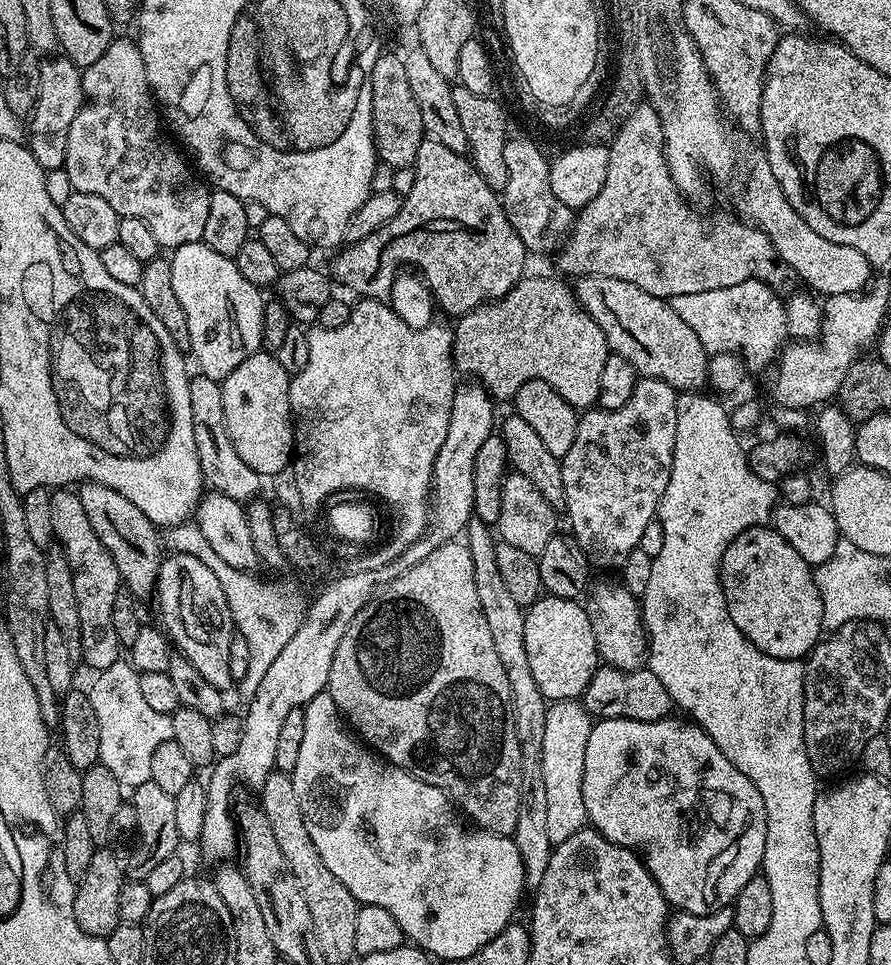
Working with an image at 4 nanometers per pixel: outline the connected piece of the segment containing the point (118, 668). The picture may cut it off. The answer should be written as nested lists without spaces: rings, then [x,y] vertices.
[[[121,658],[117,660],[114,666],[109,668],[99,669],[95,673],[96,681],[93,682],[92,688],[87,689],[88,697],[90,698],[90,706],[94,706],[94,714],[98,718],[98,754],[100,755],[99,763],[106,766],[106,770],[110,770],[110,774],[114,774],[114,778],[118,778],[118,782],[125,789],[131,790],[142,786],[142,782],[150,780],[150,758],[154,755],[154,750],[158,750],[158,746],[162,746],[162,742],[172,739],[174,734],[174,726],[172,725],[172,718],[169,714],[158,714],[158,710],[154,710],[144,699],[142,694],[142,686],[140,685],[141,673],[137,672],[132,667],[127,659]]]

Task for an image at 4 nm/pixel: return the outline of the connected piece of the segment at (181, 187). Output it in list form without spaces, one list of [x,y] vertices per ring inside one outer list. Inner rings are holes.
[[[113,38],[110,46],[106,46],[106,54],[102,54],[102,58],[98,58],[98,62],[89,68],[83,69],[82,75],[84,104],[78,110],[78,118],[74,118],[74,126],[70,126],[70,142],[66,142],[63,166],[69,175],[73,192],[98,194],[98,198],[114,206],[120,217],[142,218],[142,222],[150,226],[154,238],[158,238],[161,249],[171,250],[190,242],[203,241],[212,192],[194,171],[185,153],[175,143],[172,145],[160,129],[161,113],[153,97],[152,87],[148,85],[146,62],[142,60],[139,43],[135,39]]]

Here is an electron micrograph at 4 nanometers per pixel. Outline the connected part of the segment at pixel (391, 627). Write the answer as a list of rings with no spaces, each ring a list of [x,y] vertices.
[[[453,542],[438,546],[438,550],[433,550],[426,558],[422,558],[418,566],[406,570],[406,574],[384,585],[372,597],[371,602],[362,606],[362,610],[358,610],[358,614],[348,623],[347,630],[342,634],[342,642],[338,642],[338,650],[334,650],[334,658],[330,662],[330,678],[326,696],[333,700],[331,703],[335,711],[339,712],[347,723],[349,720],[353,724],[351,727],[355,735],[367,747],[379,753],[387,763],[396,764],[406,769],[411,776],[416,776],[422,782],[445,792],[453,805],[475,827],[487,828],[489,832],[499,836],[511,836],[514,826],[518,826],[520,813],[518,734],[514,734],[510,682],[506,679],[506,670],[502,670],[502,662],[497,652],[494,651],[494,642],[490,638],[490,626],[486,626],[486,614],[482,614],[482,606],[478,603],[478,590],[474,590],[474,558],[470,558],[467,543]]]

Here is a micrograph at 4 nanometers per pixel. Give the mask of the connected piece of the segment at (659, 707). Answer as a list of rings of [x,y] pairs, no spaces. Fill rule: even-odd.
[[[646,666],[627,672],[616,667],[597,667],[582,697],[584,709],[596,720],[637,720],[658,722],[673,715],[674,705],[666,686],[662,686],[656,672]]]

